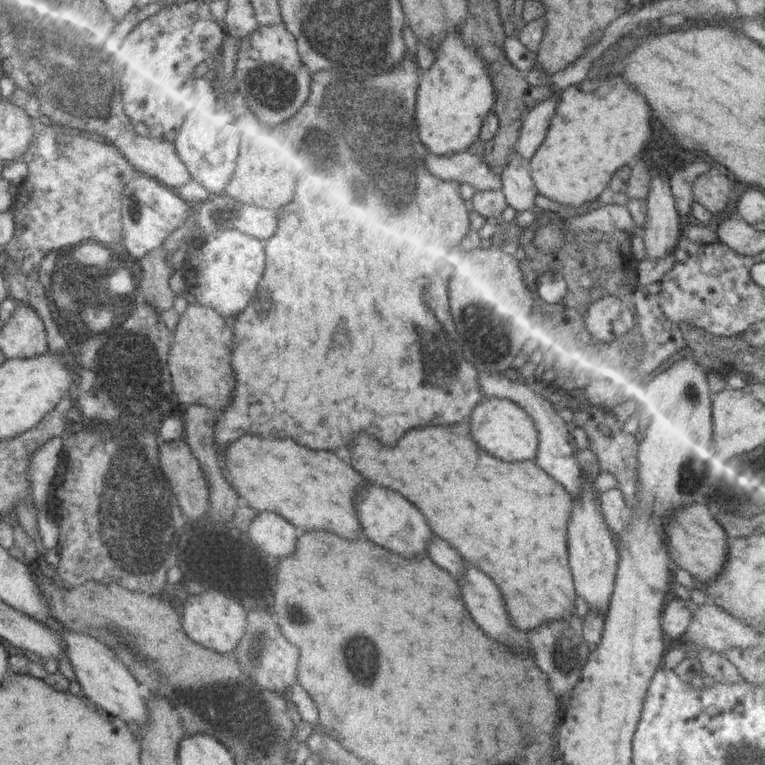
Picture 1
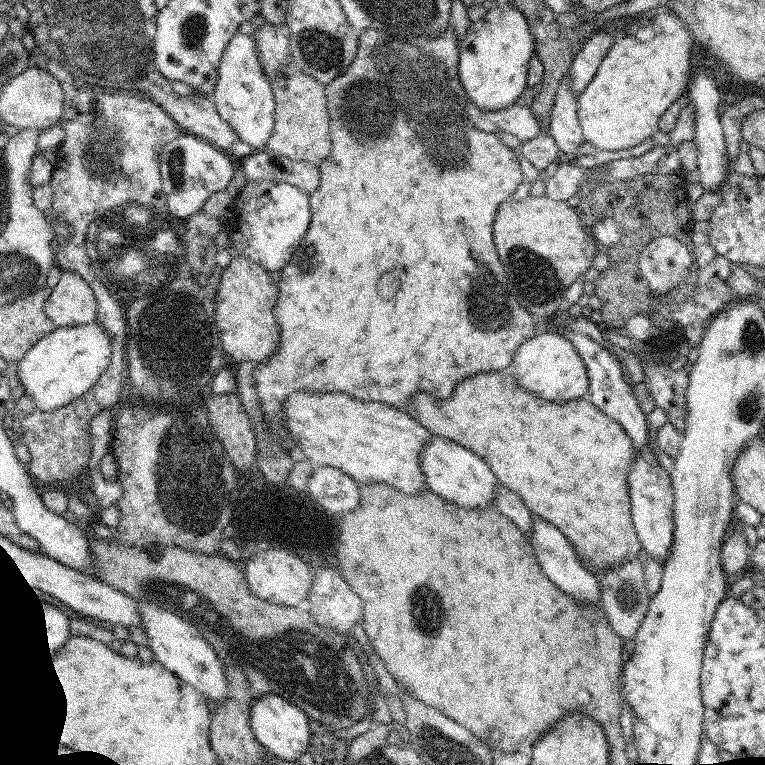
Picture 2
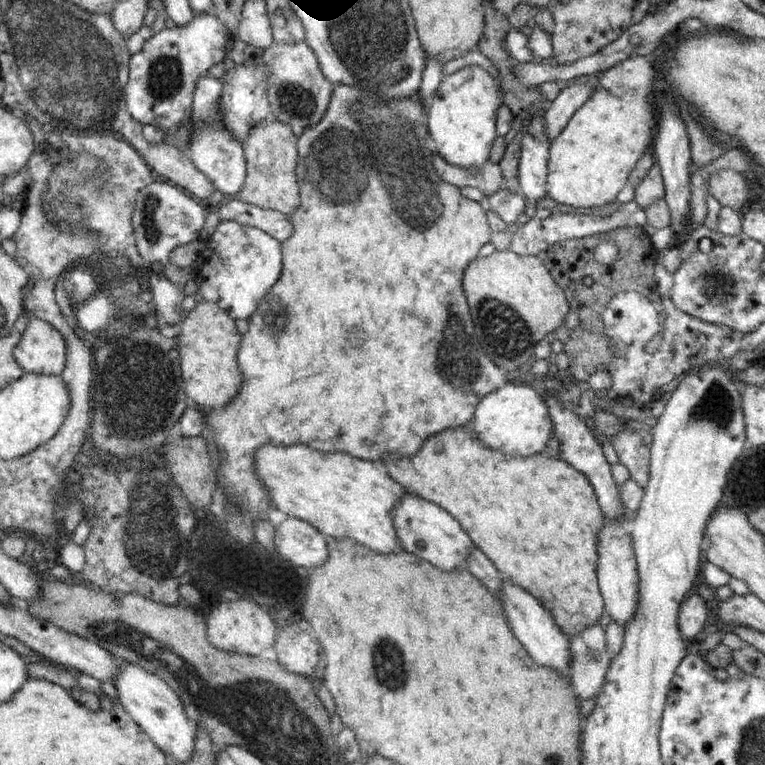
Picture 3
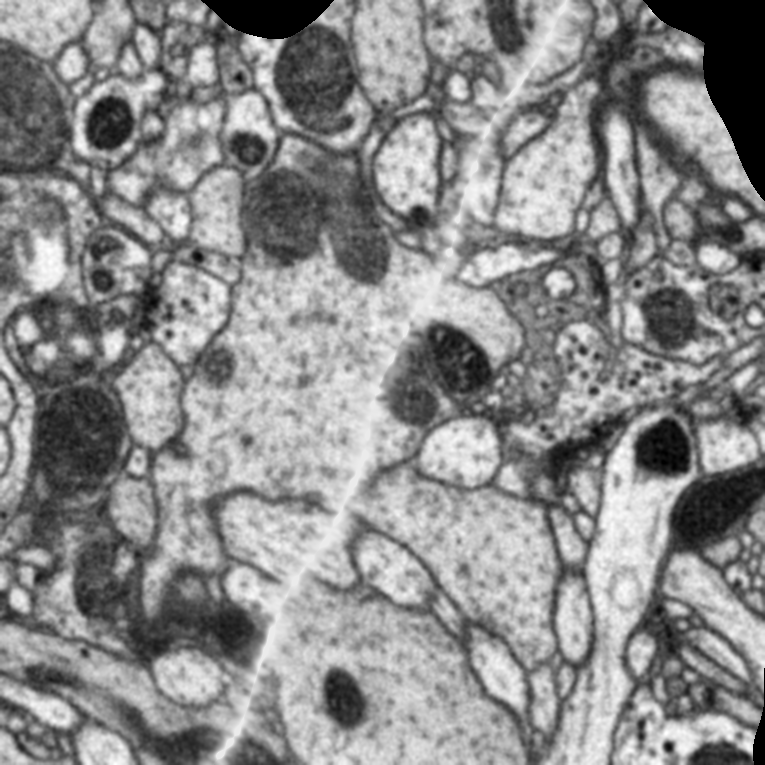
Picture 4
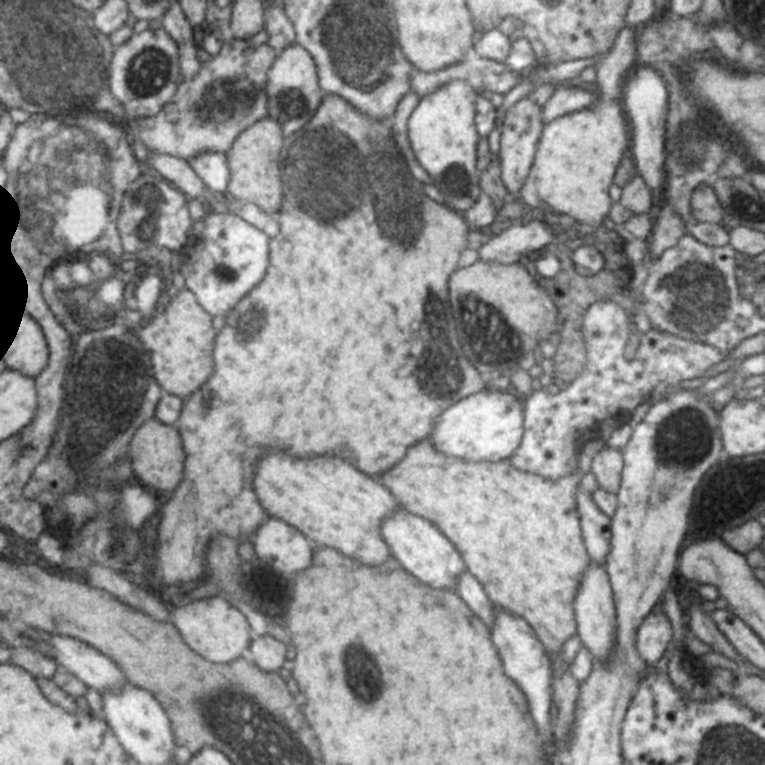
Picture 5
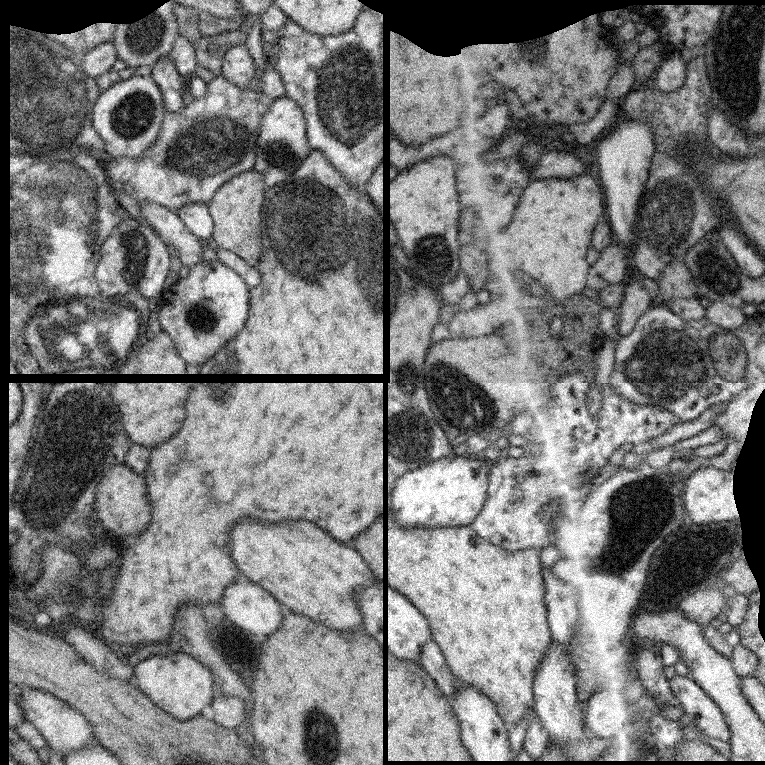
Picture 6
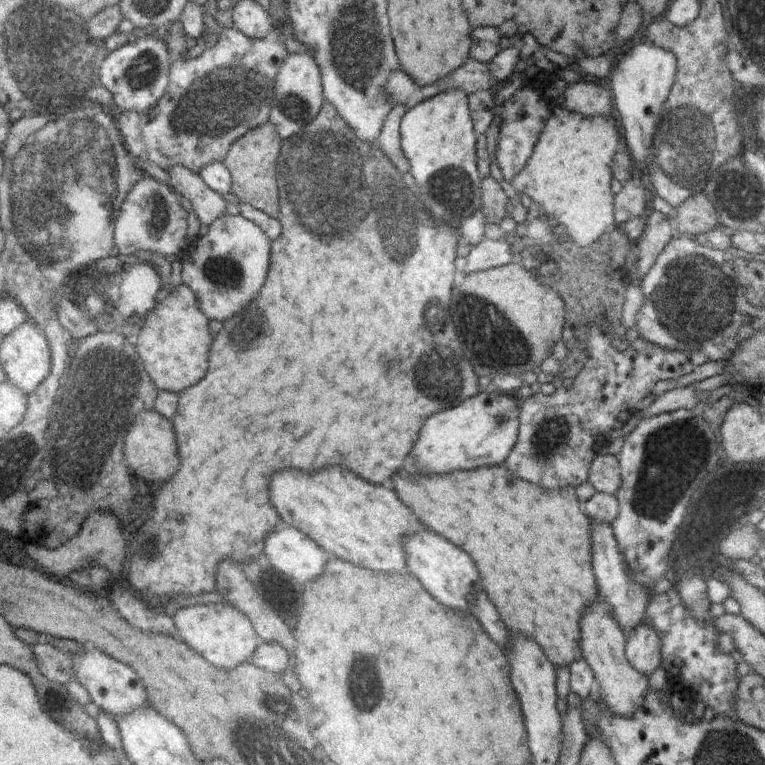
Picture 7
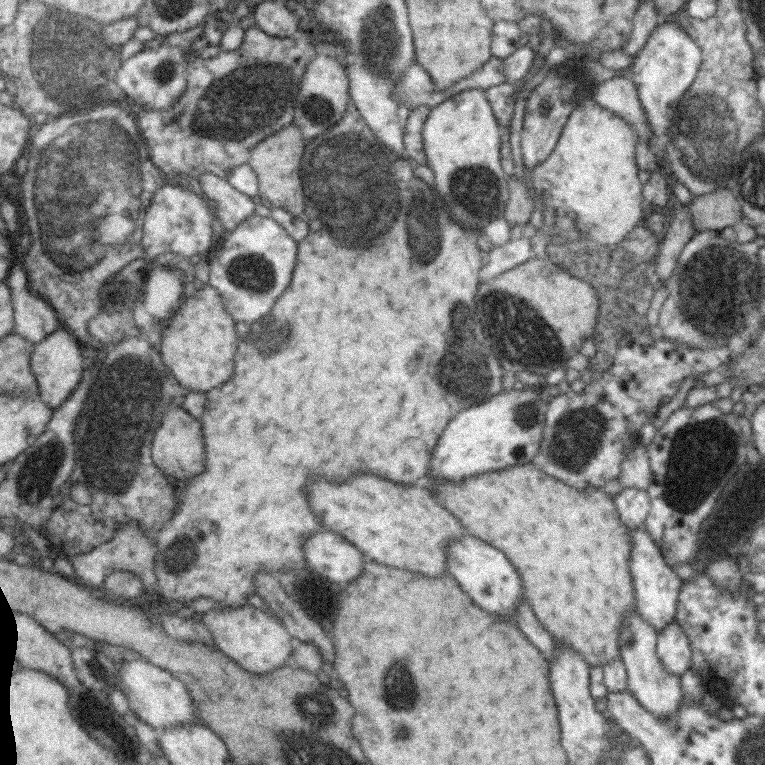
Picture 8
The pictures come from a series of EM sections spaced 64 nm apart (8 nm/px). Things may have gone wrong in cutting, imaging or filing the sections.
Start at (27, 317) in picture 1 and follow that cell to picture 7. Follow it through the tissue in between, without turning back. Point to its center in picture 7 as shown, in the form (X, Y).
(29, 357)

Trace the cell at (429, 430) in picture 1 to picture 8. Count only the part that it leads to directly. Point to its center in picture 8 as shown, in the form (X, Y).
(551, 532)

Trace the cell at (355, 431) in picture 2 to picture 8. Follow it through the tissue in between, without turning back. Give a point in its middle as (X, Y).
(396, 525)

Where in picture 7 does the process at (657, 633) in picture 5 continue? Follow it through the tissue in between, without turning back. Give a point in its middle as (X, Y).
(642, 648)

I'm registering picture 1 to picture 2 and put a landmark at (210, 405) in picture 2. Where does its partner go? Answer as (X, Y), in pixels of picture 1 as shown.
(157, 448)

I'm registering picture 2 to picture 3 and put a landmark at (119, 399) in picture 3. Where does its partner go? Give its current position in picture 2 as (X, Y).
(153, 353)

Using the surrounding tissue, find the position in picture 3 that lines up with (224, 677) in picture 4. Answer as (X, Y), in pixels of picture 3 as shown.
(278, 633)

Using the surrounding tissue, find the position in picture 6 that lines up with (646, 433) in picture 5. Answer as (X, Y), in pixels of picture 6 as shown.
(609, 493)

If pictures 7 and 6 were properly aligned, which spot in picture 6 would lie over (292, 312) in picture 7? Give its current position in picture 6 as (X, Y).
(268, 362)

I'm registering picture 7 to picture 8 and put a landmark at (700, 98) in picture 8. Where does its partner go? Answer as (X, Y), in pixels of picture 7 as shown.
(676, 106)

